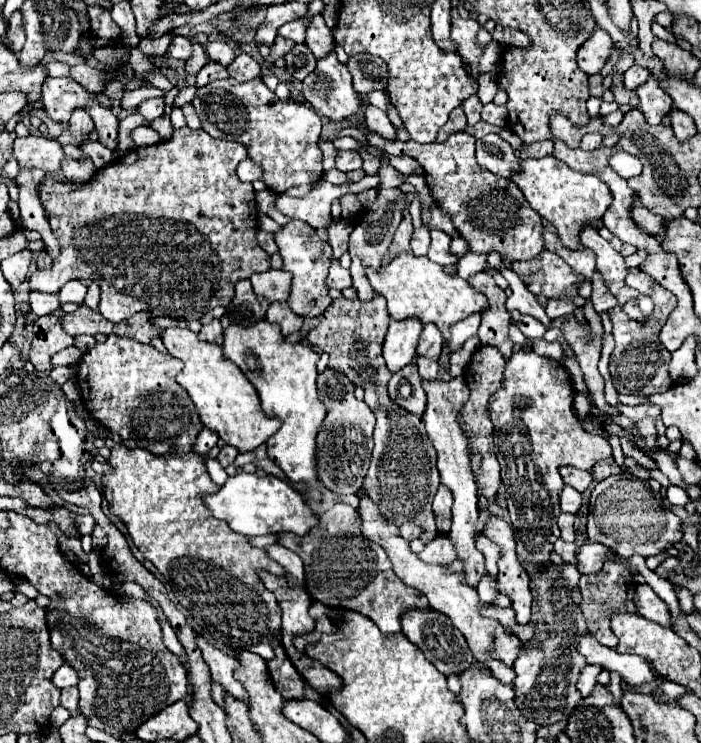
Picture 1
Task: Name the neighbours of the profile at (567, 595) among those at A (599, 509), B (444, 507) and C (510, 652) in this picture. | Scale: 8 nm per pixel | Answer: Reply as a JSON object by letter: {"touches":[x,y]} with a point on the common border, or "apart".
{"A":"apart","B":"apart","C":{"touches":[517,653]}}

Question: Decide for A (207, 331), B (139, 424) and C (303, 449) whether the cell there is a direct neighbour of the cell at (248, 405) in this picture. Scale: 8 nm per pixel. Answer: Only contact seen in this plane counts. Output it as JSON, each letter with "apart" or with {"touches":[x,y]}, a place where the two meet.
{"A":{"touches":[203,340]},"B":{"touches":[185,389]},"C":{"touches":[255,391]}}

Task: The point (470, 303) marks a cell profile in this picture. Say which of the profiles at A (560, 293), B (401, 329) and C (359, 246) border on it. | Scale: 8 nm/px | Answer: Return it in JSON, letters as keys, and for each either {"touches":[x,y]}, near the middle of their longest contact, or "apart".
{"A":"apart","B":{"touches":[409,317]},"C":{"touches":[368,279]}}

